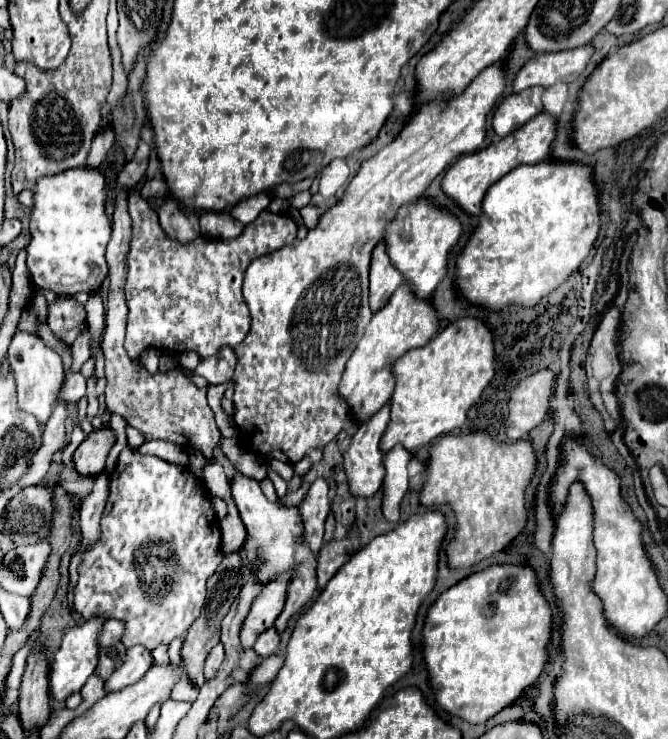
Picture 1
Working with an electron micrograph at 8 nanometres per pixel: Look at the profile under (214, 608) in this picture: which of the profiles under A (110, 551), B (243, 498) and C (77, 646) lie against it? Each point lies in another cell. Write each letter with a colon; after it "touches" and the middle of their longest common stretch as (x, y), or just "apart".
A: touches (205, 595)
B: touches (242, 562)
C: apart

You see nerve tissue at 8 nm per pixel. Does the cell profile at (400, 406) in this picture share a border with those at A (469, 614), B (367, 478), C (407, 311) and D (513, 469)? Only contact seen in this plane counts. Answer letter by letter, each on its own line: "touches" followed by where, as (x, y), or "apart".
A: apart
B: touches (385, 429)
C: touches (403, 355)
D: touches (441, 436)

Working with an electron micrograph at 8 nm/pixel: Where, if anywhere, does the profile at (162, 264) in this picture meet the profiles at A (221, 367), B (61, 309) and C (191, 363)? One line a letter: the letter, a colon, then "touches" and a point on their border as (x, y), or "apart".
A: touches (217, 351)
B: apart
C: touches (192, 351)

